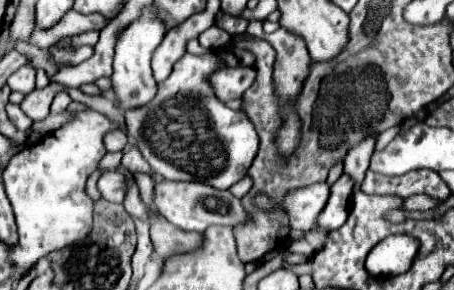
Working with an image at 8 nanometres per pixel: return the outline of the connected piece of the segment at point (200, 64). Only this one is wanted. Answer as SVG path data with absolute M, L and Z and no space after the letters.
M184 54L172 74L158 84L156 98L136 110L126 112L126 134L136 140L138 150L166 180L202 182L218 190L228 190L242 180L258 152L258 134L244 112L230 110L214 96L208 76L218 70L218 56Z

